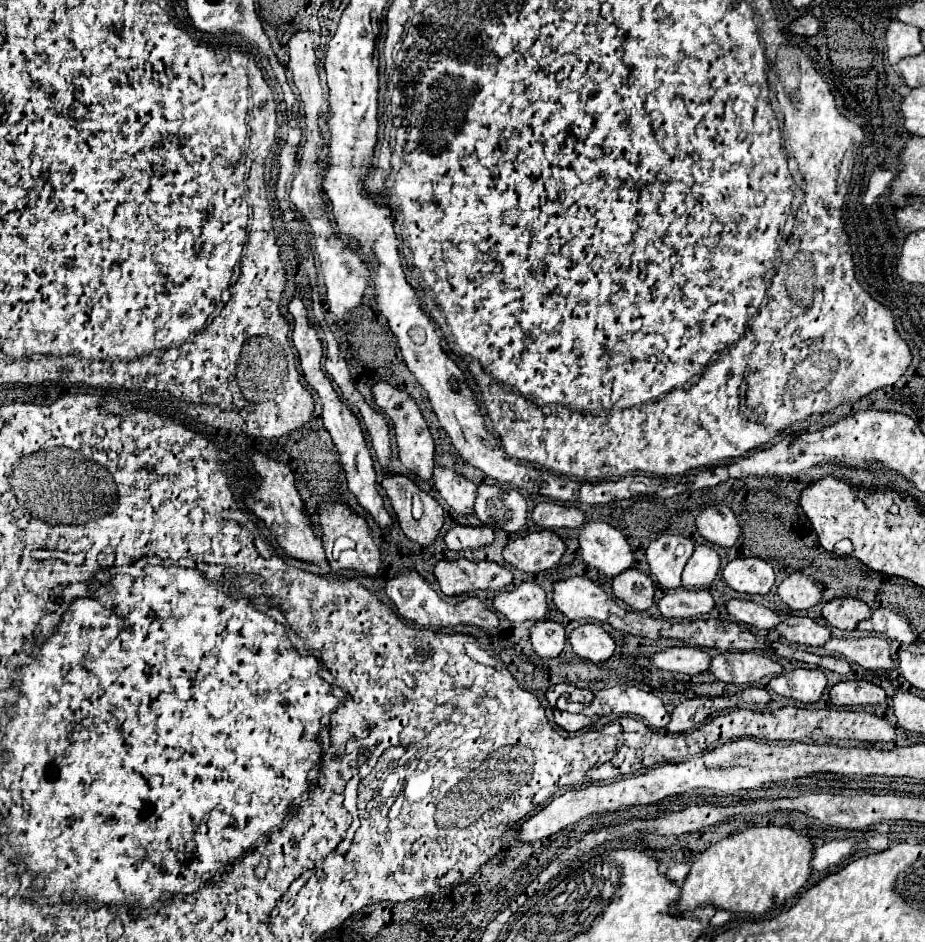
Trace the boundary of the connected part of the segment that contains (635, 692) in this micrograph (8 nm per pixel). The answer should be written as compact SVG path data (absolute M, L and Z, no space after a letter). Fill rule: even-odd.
M626 684L596 692L594 702L590 706L582 706L578 702L572 702L568 696L562 696L560 708L564 708L566 712L584 712L586 716L638 716L646 720L652 728L666 728L670 722L670 716L660 698L656 698L652 692L644 692Z

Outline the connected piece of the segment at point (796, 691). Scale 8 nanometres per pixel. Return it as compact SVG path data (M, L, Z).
M794 668L784 676L776 676L770 680L770 688L796 702L812 704L818 702L826 690L826 676L822 670L808 670L808 668Z

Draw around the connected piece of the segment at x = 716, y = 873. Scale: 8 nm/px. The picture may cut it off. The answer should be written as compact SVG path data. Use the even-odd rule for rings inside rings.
M754 826L728 836L704 850L692 864L680 888L676 914L698 906L714 906L728 912L748 912L760 916L796 896L796 892L806 884L810 876L812 850L810 838L780 826Z

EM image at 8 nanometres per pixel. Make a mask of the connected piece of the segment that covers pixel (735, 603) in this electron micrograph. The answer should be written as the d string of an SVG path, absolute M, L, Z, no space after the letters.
M730 600L726 606L728 614L746 626L754 626L758 630L772 630L776 624L780 624L780 616L776 612L772 612L770 608L756 604L756 602L748 602L748 600Z

